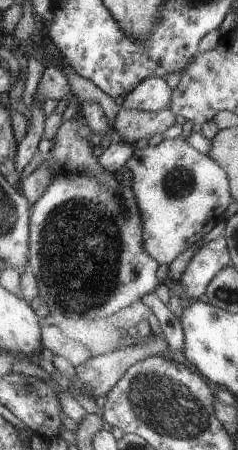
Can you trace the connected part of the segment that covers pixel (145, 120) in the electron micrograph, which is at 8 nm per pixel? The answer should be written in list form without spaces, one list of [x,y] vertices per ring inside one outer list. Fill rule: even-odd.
[[[122,108],[117,117],[115,117],[115,123],[113,123],[113,130],[116,132],[123,141],[136,145],[139,139],[150,140],[153,136],[164,134],[170,127],[176,124],[179,120],[170,109],[165,109],[156,113],[141,112],[140,110],[127,110]]]

